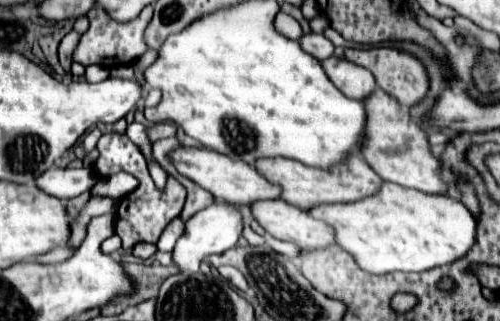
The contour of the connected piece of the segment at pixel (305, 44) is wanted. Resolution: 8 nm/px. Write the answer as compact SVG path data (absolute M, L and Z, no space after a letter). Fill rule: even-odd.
M307 33L307 35L301 35L299 37L299 45L301 45L301 49L305 51L305 53L309 53L309 55L313 55L315 59L319 59L319 61L323 61L323 59L327 59L327 57L331 57L333 55L333 45L331 45L331 41L329 39L325 39L321 33Z

